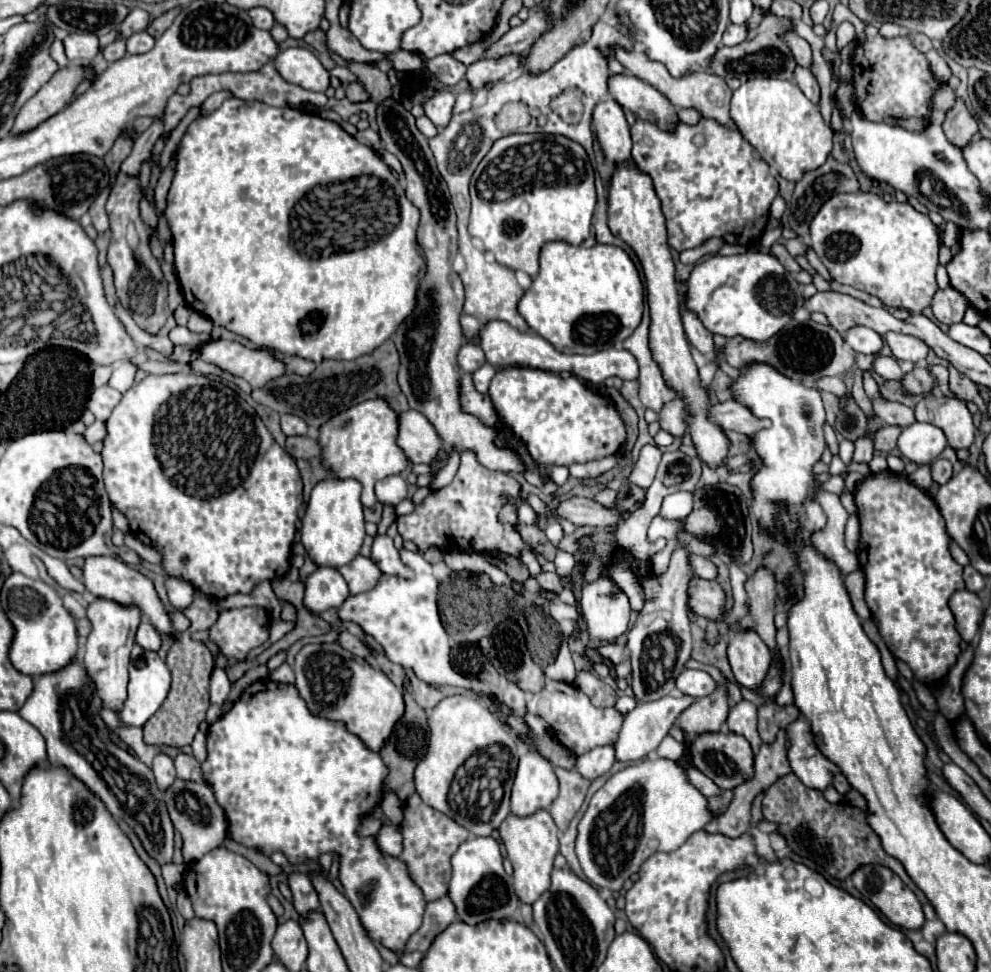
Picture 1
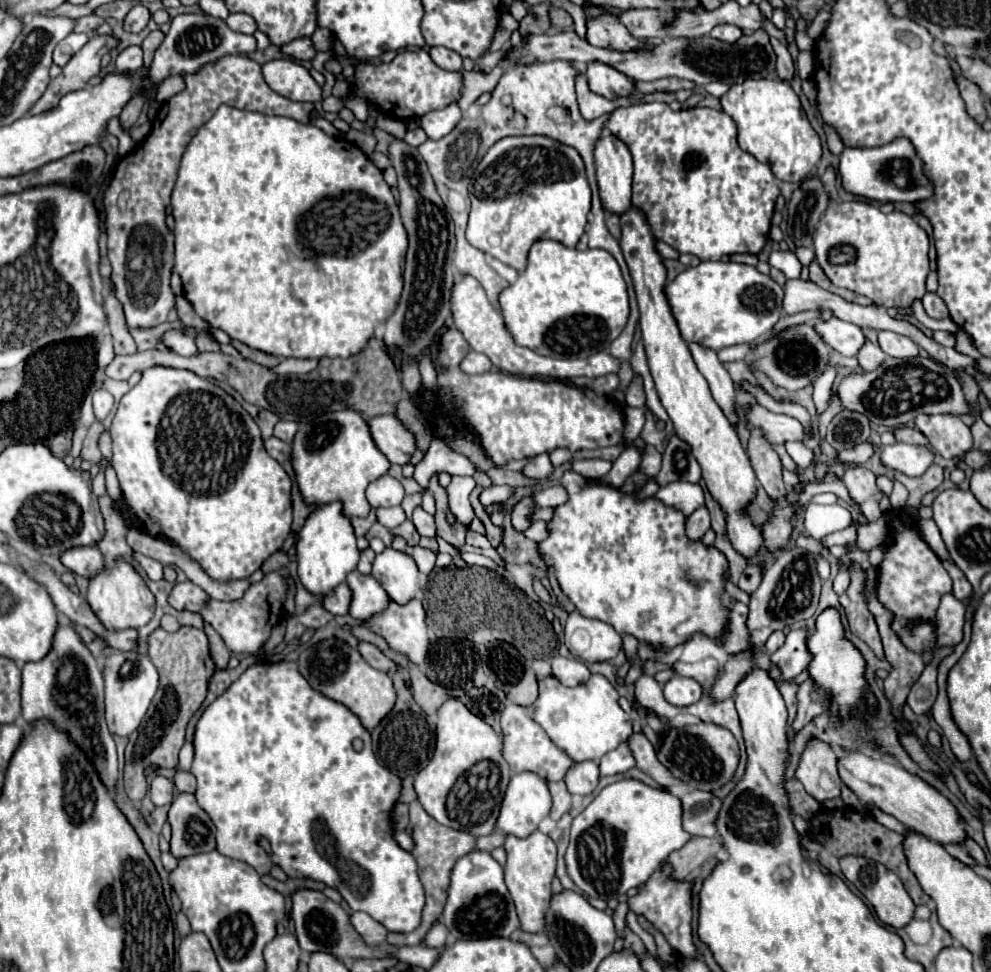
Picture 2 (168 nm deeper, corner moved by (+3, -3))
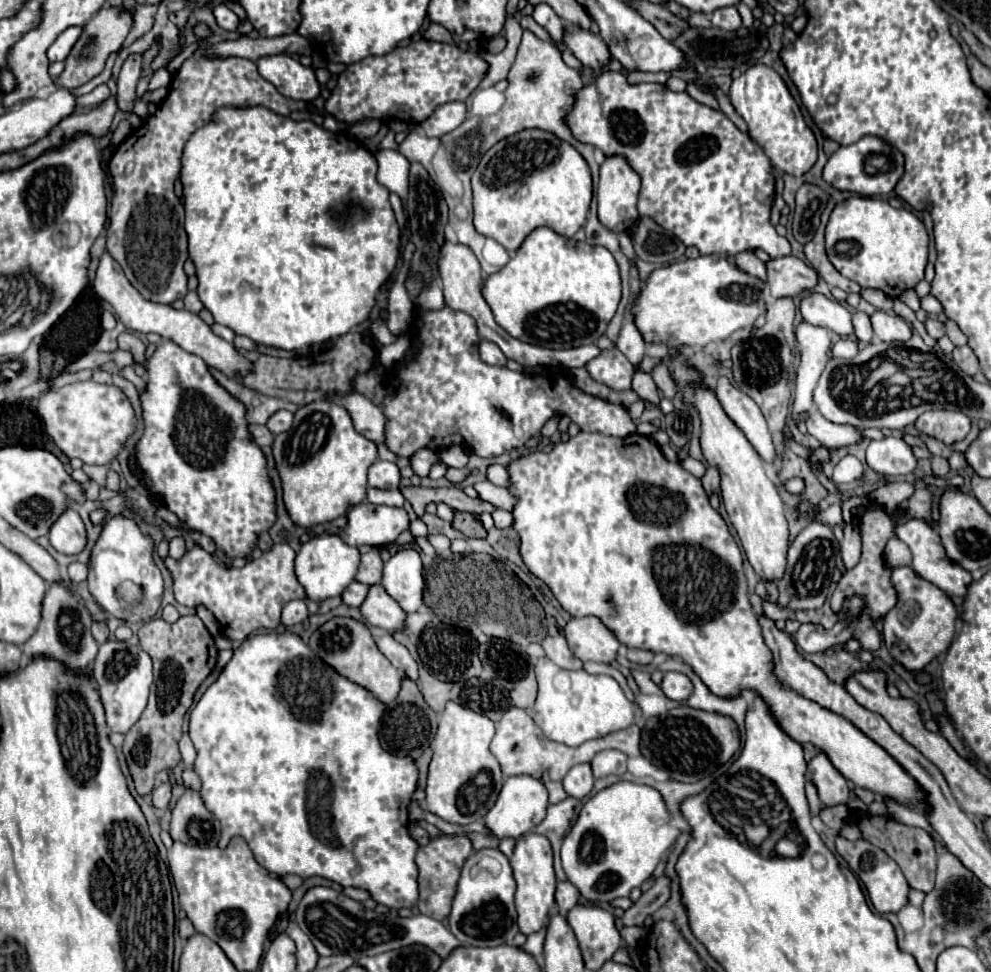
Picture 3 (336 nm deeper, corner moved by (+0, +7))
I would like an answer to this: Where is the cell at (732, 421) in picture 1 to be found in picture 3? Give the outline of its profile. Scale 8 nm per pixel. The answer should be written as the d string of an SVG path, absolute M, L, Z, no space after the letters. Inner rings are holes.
M813 411L807 421L807 431L813 435L823 447L837 449L837 447L851 447L859 445L865 437L861 429L855 429L851 425L837 425L821 417L819 411Z

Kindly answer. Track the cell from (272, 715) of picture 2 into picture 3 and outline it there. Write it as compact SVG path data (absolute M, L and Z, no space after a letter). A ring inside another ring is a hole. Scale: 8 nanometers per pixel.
M283 631L283 633L257 633L247 637L235 651L231 661L223 667L221 675L215 683L209 685L209 689L203 693L195 709L191 711L189 721L189 737L197 749L195 759L195 773L201 777L201 797L205 807L219 819L221 823L221 841L219 847L225 849L229 845L229 839L239 835L247 841L251 853L255 855L255 861L265 867L269 873L275 873L279 877L285 877L289 873L295 873L303 879L311 875L325 877L329 881L335 881L343 887L359 887L371 893L371 897L387 905L389 909L401 909L401 907L413 907L417 903L417 865L415 865L415 853L419 845L409 835L409 803L417 789L417 765L413 759L391 755L379 745L379 723L381 715L385 711L385 703L375 699L371 691L365 687L359 687L357 683L351 683L347 677L339 675L333 667L327 667L315 651L295 633Z

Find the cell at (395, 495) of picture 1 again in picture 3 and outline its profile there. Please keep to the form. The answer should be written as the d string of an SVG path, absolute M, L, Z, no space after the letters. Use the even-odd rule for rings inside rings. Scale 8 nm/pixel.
M377 459L369 467L369 487L377 489L397 489L401 485L401 475L395 463Z

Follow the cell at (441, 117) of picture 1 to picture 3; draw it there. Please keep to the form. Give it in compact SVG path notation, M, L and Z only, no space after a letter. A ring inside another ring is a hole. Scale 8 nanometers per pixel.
M447 103L441 105L427 121L421 123L421 129L427 137L441 137L445 133L451 133L455 127L459 127L465 121L467 107L465 103Z

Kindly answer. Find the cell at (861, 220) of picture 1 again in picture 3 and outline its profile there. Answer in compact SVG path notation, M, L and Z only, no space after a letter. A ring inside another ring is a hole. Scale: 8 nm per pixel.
M855 195L839 203L831 211L825 241L833 267L861 287L879 289L897 299L905 289L913 289L923 279L929 235L911 211L895 209L885 199Z

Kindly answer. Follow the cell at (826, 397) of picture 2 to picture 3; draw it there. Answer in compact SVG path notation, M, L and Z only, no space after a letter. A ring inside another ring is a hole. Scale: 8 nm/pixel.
M841 339L833 345L833 357L855 357L859 353L855 339Z

